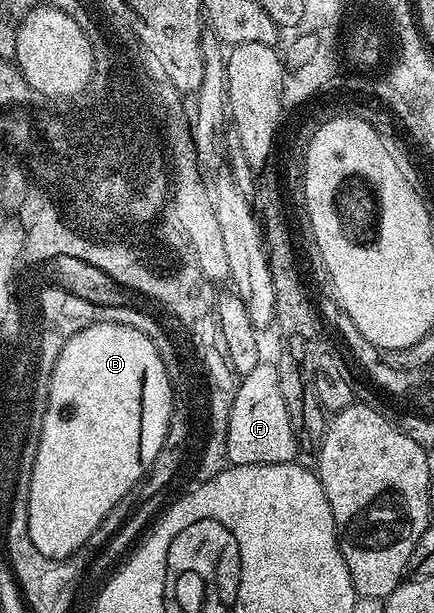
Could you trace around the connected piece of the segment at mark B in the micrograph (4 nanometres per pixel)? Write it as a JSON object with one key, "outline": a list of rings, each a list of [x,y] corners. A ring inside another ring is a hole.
{"outline":[[[90,325],[82,333],[74,333],[58,353],[28,493],[30,539],[48,559],[61,560],[83,548],[106,513],[133,494],[146,465],[155,461],[154,445],[160,444],[162,372],[160,362],[154,361],[157,344],[146,336],[144,331],[126,325]]]}

